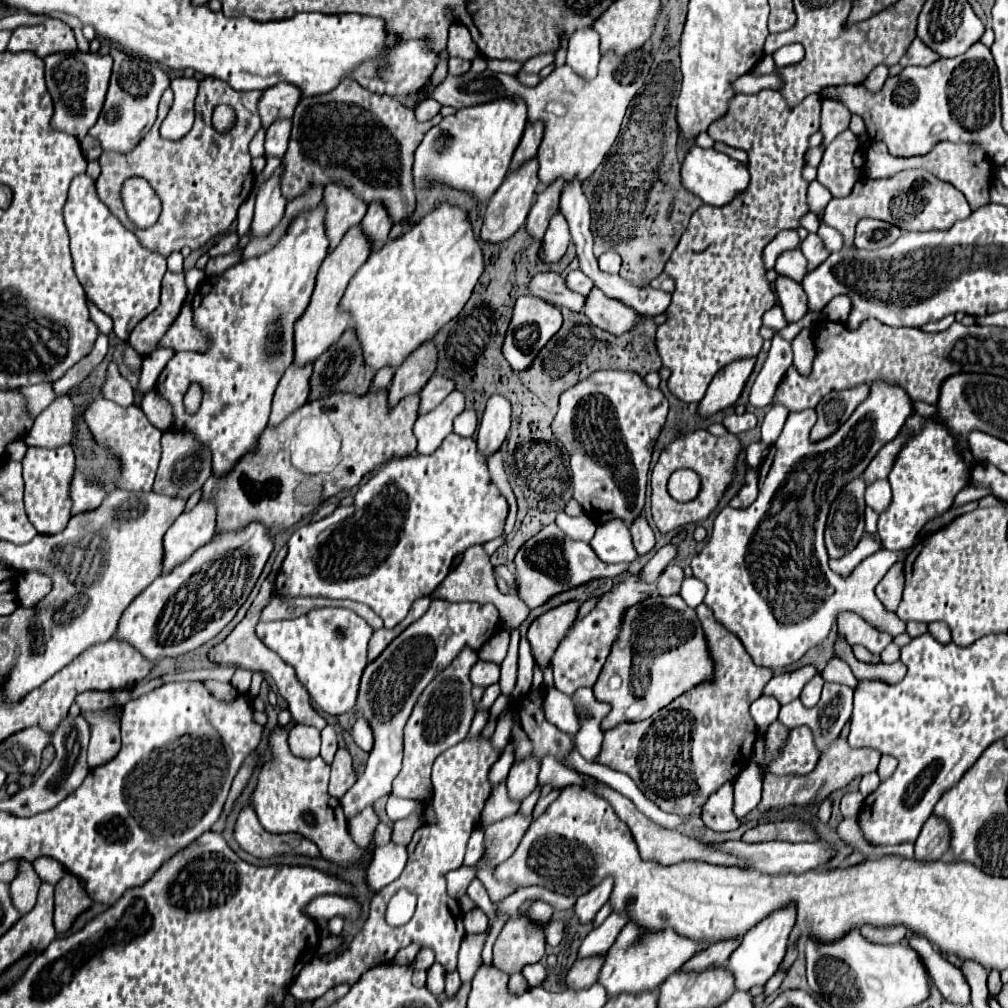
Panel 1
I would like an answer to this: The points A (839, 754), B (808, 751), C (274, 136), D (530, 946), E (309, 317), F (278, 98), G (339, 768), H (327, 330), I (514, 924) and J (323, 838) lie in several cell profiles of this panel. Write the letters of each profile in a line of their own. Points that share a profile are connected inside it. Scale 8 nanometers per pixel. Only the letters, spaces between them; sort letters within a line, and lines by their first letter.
A
B
C
D I
E H
F
G
J

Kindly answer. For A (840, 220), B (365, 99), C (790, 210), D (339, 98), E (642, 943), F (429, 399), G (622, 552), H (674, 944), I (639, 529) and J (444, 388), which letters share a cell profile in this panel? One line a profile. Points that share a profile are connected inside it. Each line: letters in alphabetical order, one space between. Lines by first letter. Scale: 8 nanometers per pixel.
A
B D
C
E H
F J
G
I

